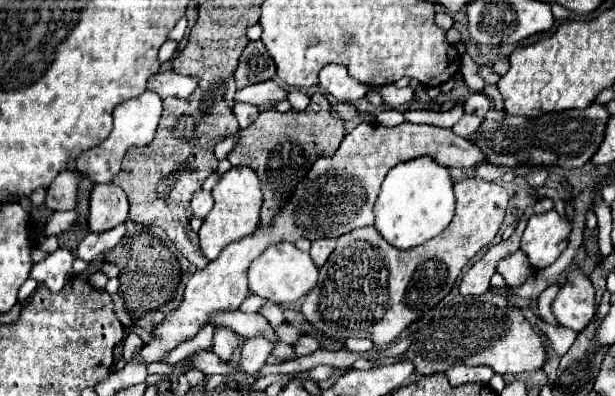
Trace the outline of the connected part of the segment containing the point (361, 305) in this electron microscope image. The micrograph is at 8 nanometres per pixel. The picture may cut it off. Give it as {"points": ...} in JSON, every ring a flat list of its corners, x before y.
{"points":[[481,178,457,180,455,196,457,212,449,228,417,248,393,248,373,226,339,236,333,256,319,270,317,286,301,306,307,322,327,338,369,338,377,348,383,348,415,322,425,308,441,302,465,264,495,238,507,210,505,188]]}

